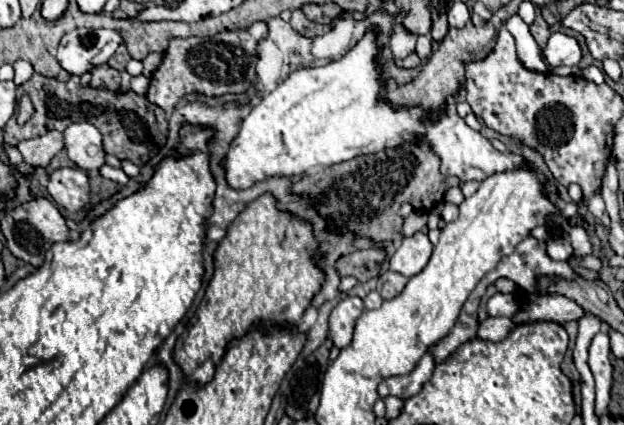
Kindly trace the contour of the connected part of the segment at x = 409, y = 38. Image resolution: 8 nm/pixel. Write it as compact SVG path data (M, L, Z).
M401 16L397 18L397 22L393 24L393 30L391 30L391 38L389 38L389 48L393 52L393 60L395 62L401 62L405 60L413 50L415 50L415 40L417 36L415 34L409 34L407 30L403 30L399 26L401 22Z

